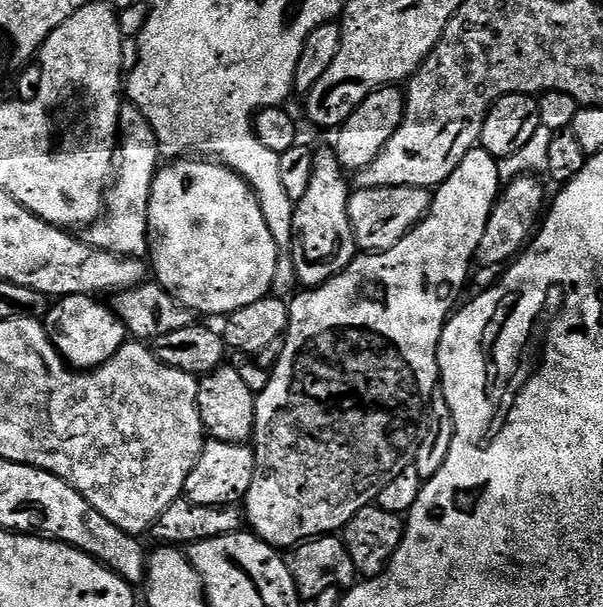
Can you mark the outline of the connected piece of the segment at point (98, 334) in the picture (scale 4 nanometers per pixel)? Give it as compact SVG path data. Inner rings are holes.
M66 294L50 305L48 314L43 319L49 339L62 358L74 370L88 372L97 369L119 352L119 348L127 341L127 331L117 314L104 301L88 294Z

